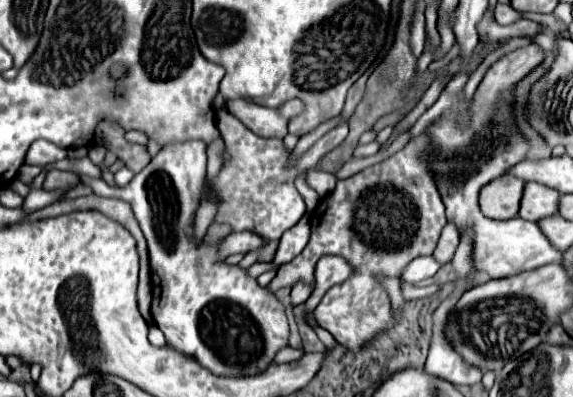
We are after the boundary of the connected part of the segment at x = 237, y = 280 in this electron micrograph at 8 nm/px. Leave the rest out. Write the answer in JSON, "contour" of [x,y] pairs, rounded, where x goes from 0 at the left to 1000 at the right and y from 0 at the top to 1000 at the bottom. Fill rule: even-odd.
{"contour":[[[347,350],[288,365],[264,401],[264,411],[232,446],[225,466],[201,476],[190,471],[180,451],[166,451],[159,471],[173,491],[215,501],[232,521],[232,537],[260,617],[264,708],[267,708],[264,793],[271,819],[288,839],[291,869],[312,889],[344,904],[372,945],[442,950],[449,940],[459,940],[476,914],[476,899],[483,894],[487,879],[501,874],[504,819],[497,798],[497,773],[469,728],[455,723],[445,703],[438,703],[428,678],[417,678],[414,668],[393,668],[389,652],[379,647],[379,617],[354,622],[351,612],[337,607],[337,547],[344,531],[344,501],[351,496],[351,471],[358,451],[358,411],[361,411],[358,380],[361,365],[358,355]]]}

